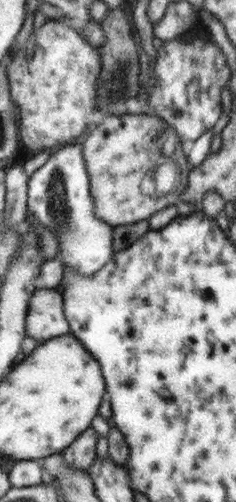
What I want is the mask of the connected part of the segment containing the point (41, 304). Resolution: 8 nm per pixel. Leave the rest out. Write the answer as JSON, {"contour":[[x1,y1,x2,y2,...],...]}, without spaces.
{"contour":[[38,286,30,299,27,334,37,343,70,333,70,323,62,315,62,297,56,290]]}

